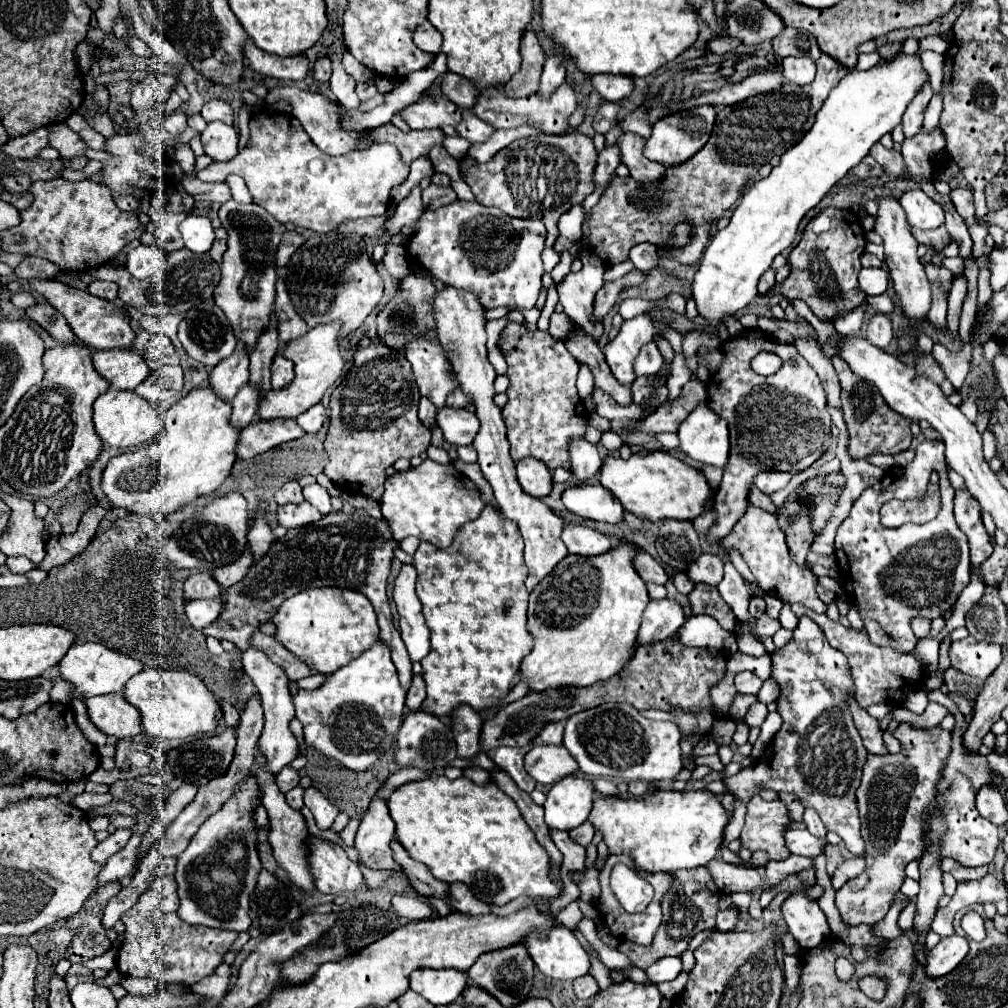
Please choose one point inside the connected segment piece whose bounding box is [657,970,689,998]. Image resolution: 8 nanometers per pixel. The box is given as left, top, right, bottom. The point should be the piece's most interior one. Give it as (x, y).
(672, 989)

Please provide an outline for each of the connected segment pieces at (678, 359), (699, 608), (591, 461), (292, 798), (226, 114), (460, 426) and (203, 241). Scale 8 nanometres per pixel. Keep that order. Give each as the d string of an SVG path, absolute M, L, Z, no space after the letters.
M675 352L675 360L673 360L673 366L671 366L671 376L669 376L669 382L667 382L669 400L677 398L683 384L687 384L689 380L691 380L691 370L685 364L685 356L683 356L683 352Z
M696 584L693 592L689 594L691 614L709 614L713 616L721 628L733 632L737 626L737 616L729 606L725 606L719 590L707 584Z
M575 436L569 440L569 456L571 456L571 472L579 480L587 480L601 468L601 456L597 446L585 440L583 436Z
M301 786L289 790L285 796L287 796L287 804L289 804L291 808L301 810L301 806L303 806L303 788L301 788Z
M209 100L209 102L203 106L201 116L205 118L205 122L221 120L221 122L233 124L233 110L231 110L229 102L225 102L225 100Z
M445 406L437 412L437 426L445 436L445 442L449 442L451 446L463 446L475 440L479 430L479 420L471 410L465 408L455 410Z
M189 214L181 224L179 224L179 232L183 234L183 242L185 248L201 254L207 252L213 244L213 228L211 228L211 220L207 216L195 216Z

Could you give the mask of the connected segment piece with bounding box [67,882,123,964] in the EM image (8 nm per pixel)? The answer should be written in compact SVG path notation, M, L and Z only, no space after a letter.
M109 882L101 888L97 888L91 894L89 902L85 902L85 906L79 910L79 914L75 914L73 918L67 920L69 928L81 930L81 934L77 934L77 938L71 942L71 946L67 950L67 960L83 964L91 958L103 956L111 948L107 932L101 926L101 918L103 918L103 910L105 910L107 902L111 898L115 898L121 892L121 888L123 886L119 882Z

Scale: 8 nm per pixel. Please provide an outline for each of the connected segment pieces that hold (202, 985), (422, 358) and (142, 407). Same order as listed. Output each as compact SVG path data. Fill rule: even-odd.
M223 962L211 976L193 984L191 990L199 992L199 994L205 994L205 996L213 996L217 1000L223 1000L229 986L231 986L231 966L227 962Z
M427 334L409 342L405 346L405 358L413 366L415 382L421 396L427 396L437 408L445 406L449 390L453 390L457 382L447 376L449 364L443 348L439 346L439 340L433 334Z
M107 390L105 394L101 394L93 404L93 422L95 422L95 432L103 440L103 444L115 448L133 448L147 444L161 430L159 412L135 392L125 392L125 390L121 392Z

